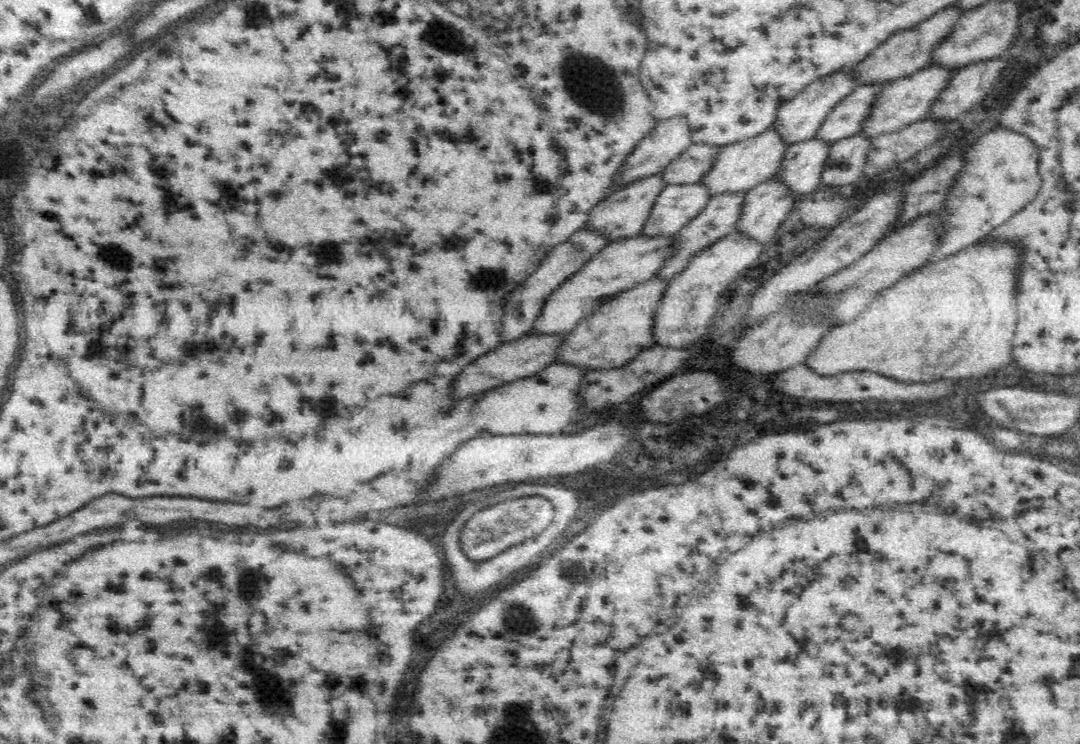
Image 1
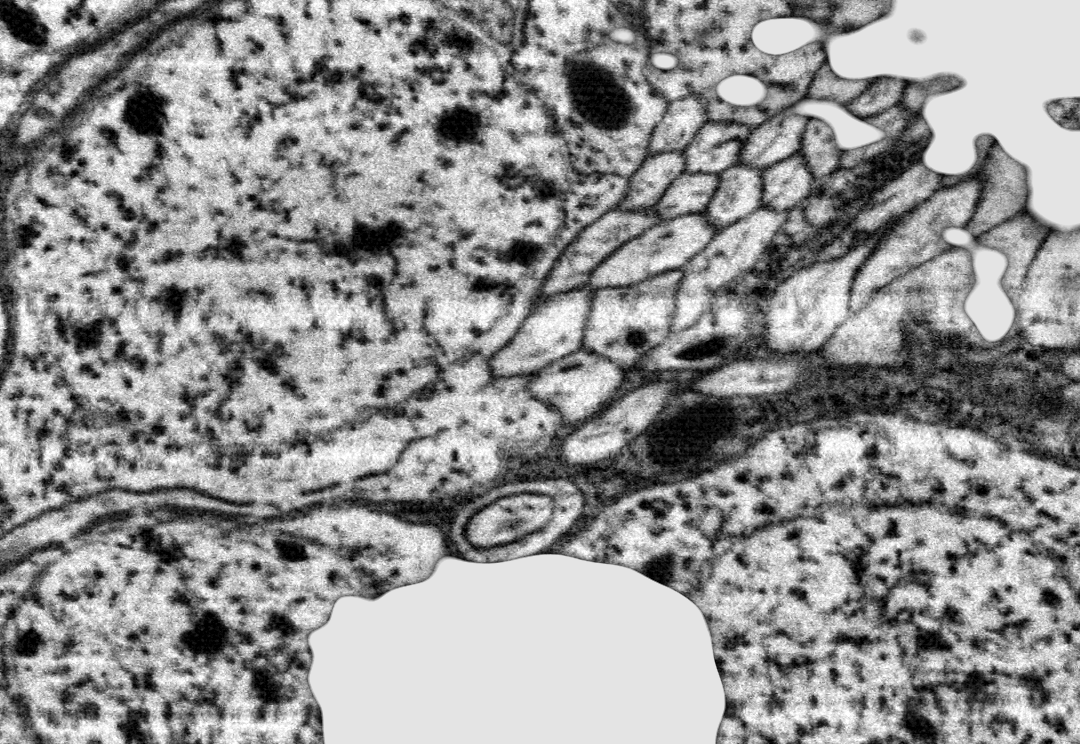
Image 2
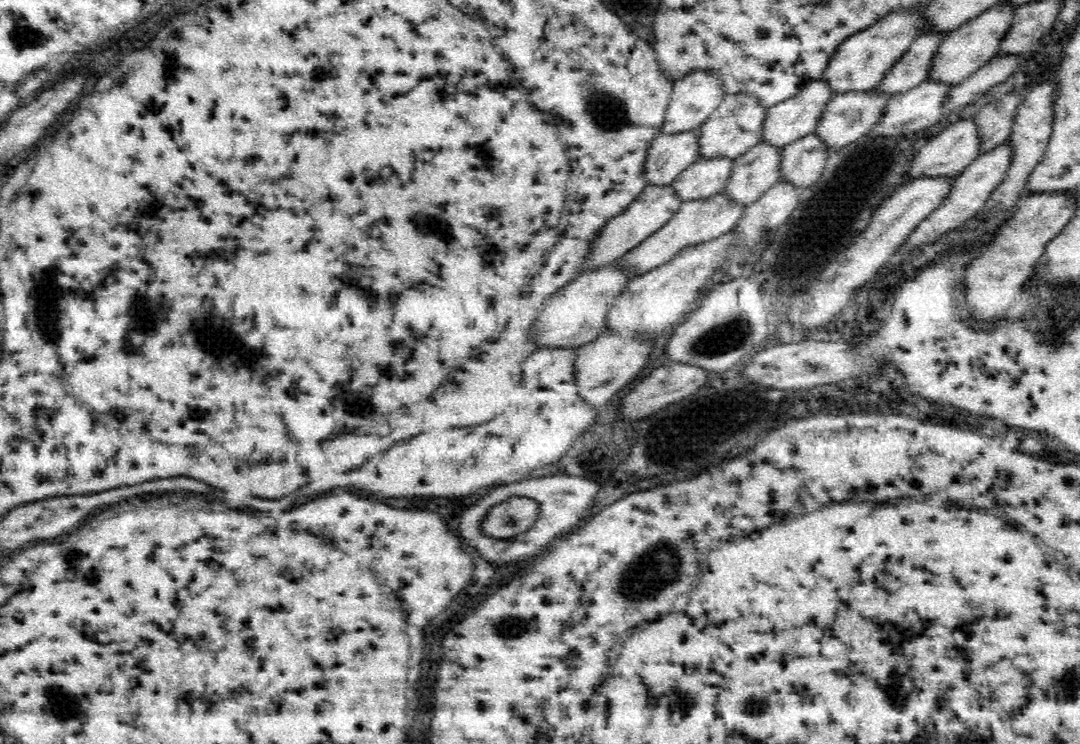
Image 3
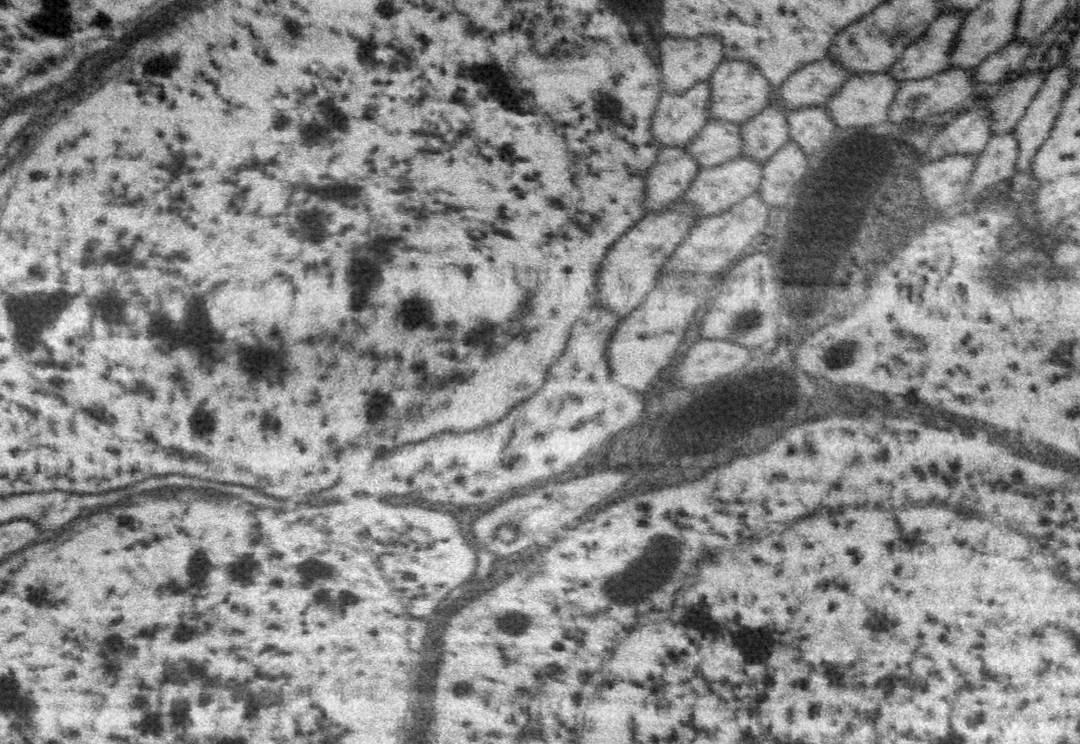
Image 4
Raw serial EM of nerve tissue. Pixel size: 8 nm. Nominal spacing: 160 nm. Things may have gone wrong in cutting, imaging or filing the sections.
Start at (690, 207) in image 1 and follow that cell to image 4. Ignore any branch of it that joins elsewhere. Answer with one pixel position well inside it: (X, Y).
(721, 141)

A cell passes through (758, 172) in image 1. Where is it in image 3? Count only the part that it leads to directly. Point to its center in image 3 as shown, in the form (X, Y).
(787, 122)

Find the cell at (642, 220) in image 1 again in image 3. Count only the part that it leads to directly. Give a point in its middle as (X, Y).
(670, 154)

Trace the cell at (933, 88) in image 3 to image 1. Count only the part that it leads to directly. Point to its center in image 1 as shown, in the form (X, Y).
(846, 163)

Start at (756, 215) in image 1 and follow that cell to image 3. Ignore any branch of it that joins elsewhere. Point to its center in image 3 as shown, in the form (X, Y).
(803, 162)

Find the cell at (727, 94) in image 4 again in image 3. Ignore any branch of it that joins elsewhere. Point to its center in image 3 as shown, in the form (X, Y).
(738, 124)

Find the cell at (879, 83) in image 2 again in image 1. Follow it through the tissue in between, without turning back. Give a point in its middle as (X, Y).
(846, 121)

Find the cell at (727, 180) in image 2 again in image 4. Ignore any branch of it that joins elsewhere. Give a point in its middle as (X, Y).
(761, 138)

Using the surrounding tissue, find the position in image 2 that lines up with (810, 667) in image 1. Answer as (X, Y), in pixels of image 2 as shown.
(810, 667)

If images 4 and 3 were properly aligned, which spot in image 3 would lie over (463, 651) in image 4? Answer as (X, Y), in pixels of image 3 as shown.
(467, 665)

